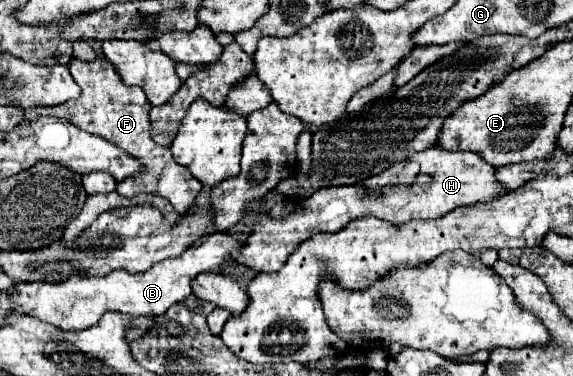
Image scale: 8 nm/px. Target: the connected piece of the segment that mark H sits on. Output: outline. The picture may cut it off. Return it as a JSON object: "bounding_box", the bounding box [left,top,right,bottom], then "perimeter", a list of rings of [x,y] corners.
{"bounding_box":[233,145,507,271],"perimeter":[[[435,145],[391,165],[379,175],[367,177],[357,185],[323,187],[307,197],[287,219],[273,221],[261,213],[245,247],[233,253],[233,259],[255,271],[279,271],[299,243],[321,231],[341,231],[351,219],[371,215],[389,221],[391,225],[403,225],[413,219],[437,219],[455,207],[487,203],[501,195],[507,195],[507,189],[501,187],[495,179],[495,169],[481,155],[475,155],[473,151],[447,151]]]}

